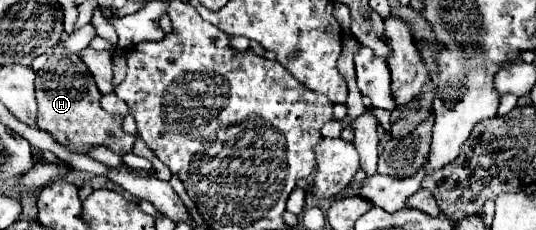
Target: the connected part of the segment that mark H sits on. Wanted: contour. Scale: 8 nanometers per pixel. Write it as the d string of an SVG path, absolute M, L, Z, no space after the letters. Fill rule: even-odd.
M64 40L56 44L56 52L36 74L38 128L46 130L56 142L70 146L72 152L84 152L92 144L102 144L116 154L126 154L134 146L134 136L122 130L122 116L110 114L100 106L100 90L92 80L86 64L78 54L68 54Z

